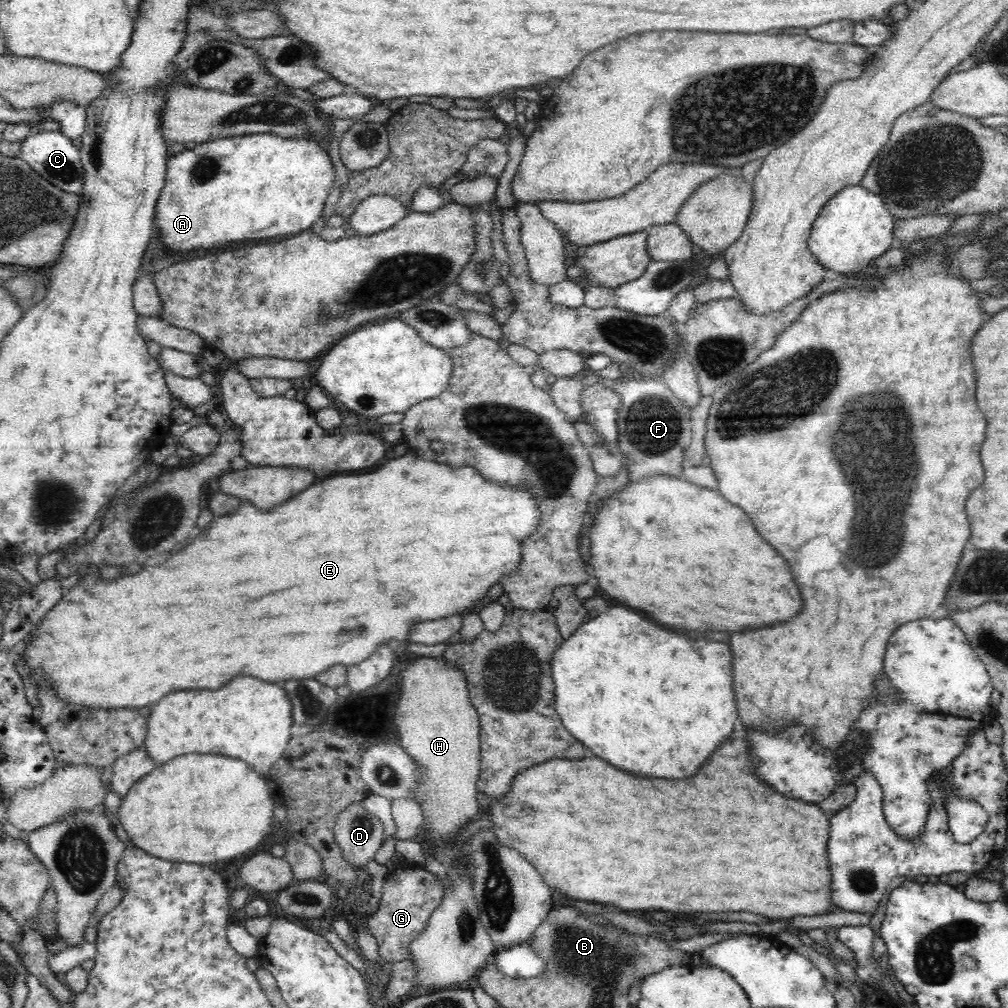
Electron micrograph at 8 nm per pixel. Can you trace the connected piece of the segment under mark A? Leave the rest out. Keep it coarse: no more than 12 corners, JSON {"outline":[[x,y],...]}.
{"outline":[[245,134],[170,157],[154,226],[176,254],[308,231],[334,164]]}

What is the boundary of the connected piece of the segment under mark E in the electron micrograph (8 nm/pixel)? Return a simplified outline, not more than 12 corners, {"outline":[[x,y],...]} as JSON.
{"outline":[[400,456],[82,576],[67,711],[315,678],[514,574],[528,487]]}

